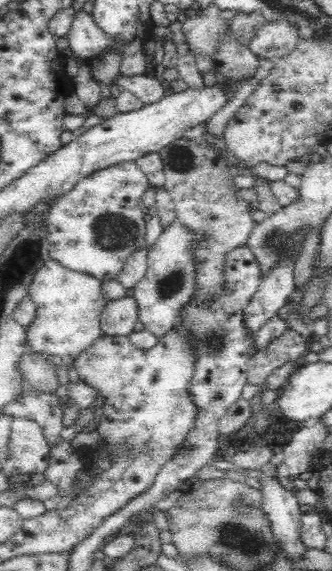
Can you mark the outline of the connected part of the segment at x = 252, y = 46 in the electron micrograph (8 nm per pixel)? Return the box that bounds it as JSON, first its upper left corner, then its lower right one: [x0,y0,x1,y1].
[244,22,299,60]

